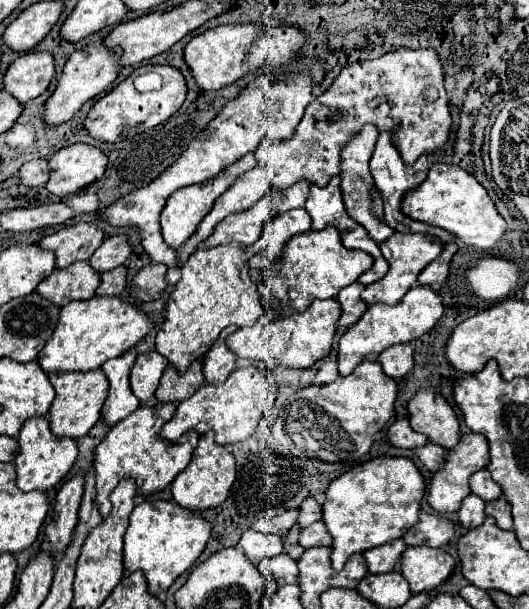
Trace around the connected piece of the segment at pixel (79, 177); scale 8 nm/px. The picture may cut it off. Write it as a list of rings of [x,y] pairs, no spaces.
[[[84,143],[64,147],[48,161],[50,179],[46,189],[56,197],[74,195],[98,181],[106,171],[106,163],[106,155],[96,147]]]

